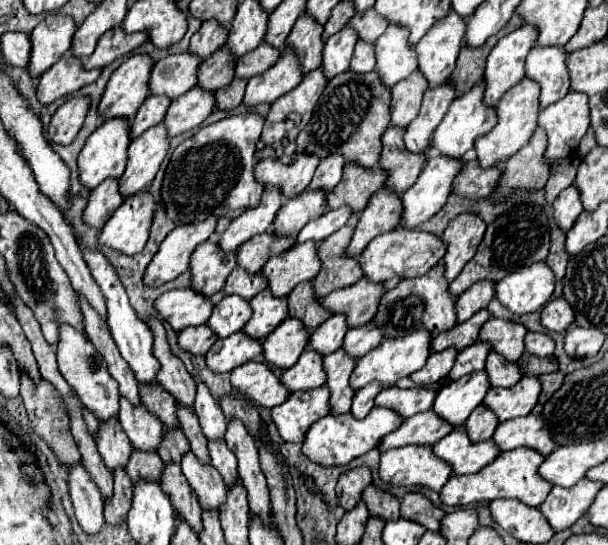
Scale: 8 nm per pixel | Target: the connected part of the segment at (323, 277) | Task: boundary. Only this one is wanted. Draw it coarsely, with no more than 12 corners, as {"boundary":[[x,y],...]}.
{"boundary":[[354,227],[318,243],[318,297],[354,285],[364,275],[346,255]]}

